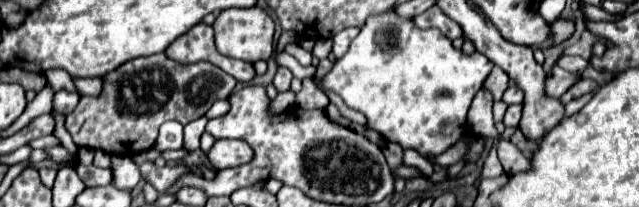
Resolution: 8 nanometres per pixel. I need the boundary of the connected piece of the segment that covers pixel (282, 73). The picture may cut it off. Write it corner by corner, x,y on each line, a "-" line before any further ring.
279,66
279,68
277,68
277,74
275,74
275,78
273,78
273,84
277,86
279,92
285,92
285,90
289,90
291,78
293,78
291,70
285,68
285,66

